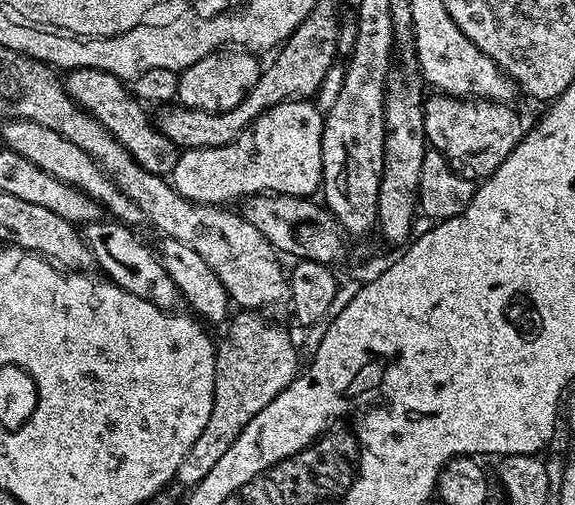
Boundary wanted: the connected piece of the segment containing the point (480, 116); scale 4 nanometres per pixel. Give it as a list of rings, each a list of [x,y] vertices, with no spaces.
[[[433,92],[424,99],[425,114],[425,136],[428,145],[432,149],[439,151],[449,160],[455,160],[461,166],[466,166],[470,175],[476,176],[478,179],[484,180],[493,174],[499,168],[499,164],[503,164],[503,160],[507,160],[507,156],[511,156],[511,152],[525,137],[526,127],[521,127],[521,118],[513,111],[512,105],[504,102],[486,102],[484,100],[474,100],[471,98],[455,98],[452,94],[442,94]]]

